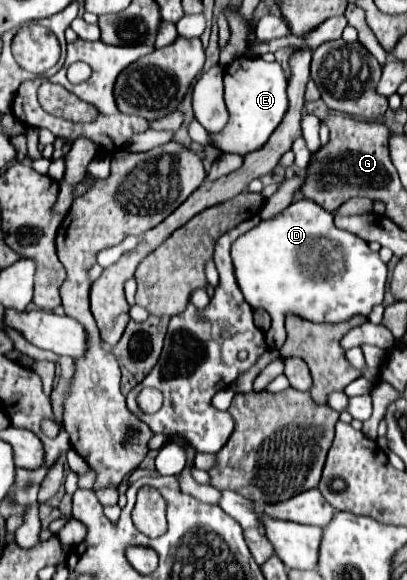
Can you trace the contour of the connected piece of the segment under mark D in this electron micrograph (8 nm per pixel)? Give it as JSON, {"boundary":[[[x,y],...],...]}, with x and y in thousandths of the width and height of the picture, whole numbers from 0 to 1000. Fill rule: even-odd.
{"boundary":[[[737,341],[717,348],[678,376],[644,379],[634,390],[595,403],[570,421],[570,452],[575,452],[585,493],[604,521],[619,531],[649,531],[663,541],[666,562],[651,572],[651,581],[668,600],[690,600],[703,586],[703,541],[727,541],[762,555],[840,555],[870,541],[904,545],[914,528],[939,521],[948,483],[953,483],[953,462],[934,448],[929,434],[914,434],[889,410],[850,397],[830,397],[821,390],[821,372],[762,341]],[[830,441],[840,441],[840,462],[821,455],[826,452],[821,445]]]}

